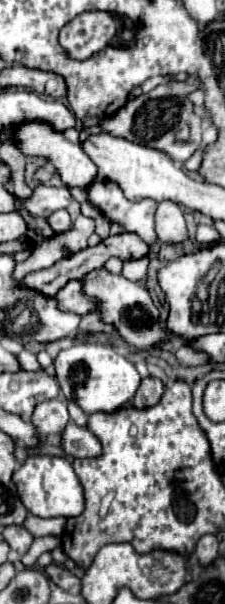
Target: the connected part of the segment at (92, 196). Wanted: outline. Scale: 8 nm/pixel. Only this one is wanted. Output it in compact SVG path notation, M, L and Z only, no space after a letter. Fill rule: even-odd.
M99 177L87 187L87 201L95 205L109 219L109 223L123 225L123 231L135 233L149 247L155 247L157 243L153 221L157 209L155 201L143 199L133 203L123 195L115 181L105 181Z

